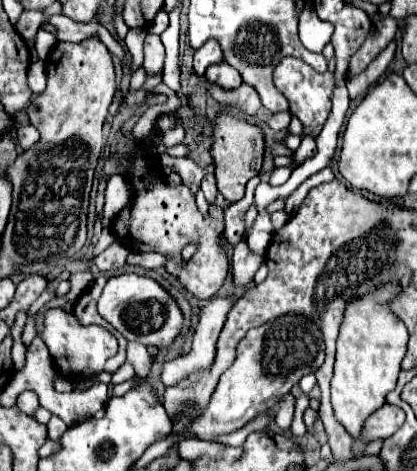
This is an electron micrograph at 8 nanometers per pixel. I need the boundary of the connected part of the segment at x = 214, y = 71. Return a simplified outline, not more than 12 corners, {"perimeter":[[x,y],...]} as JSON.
{"perimeter":[[211,65],[205,79],[225,91],[241,85],[231,65]]}

